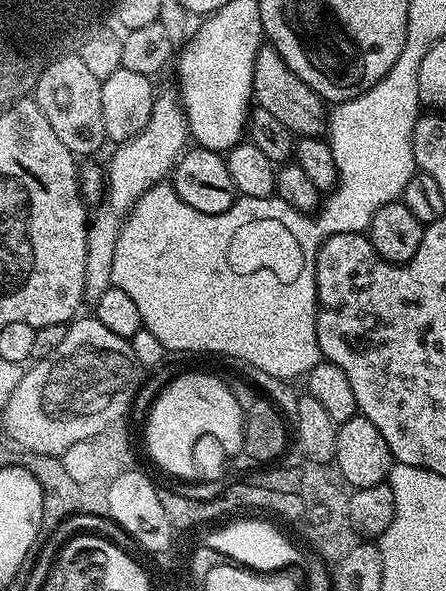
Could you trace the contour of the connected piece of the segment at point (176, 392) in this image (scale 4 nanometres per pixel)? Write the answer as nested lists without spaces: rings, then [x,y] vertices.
[[[182,373],[174,377],[158,393],[150,414],[146,417],[146,449],[150,457],[159,465],[159,470],[166,473],[174,469],[174,473],[190,473],[190,445],[194,445],[194,437],[198,433],[212,435],[216,443],[226,445],[226,449],[235,449],[242,453],[242,408],[232,395],[230,385],[210,373]]]

